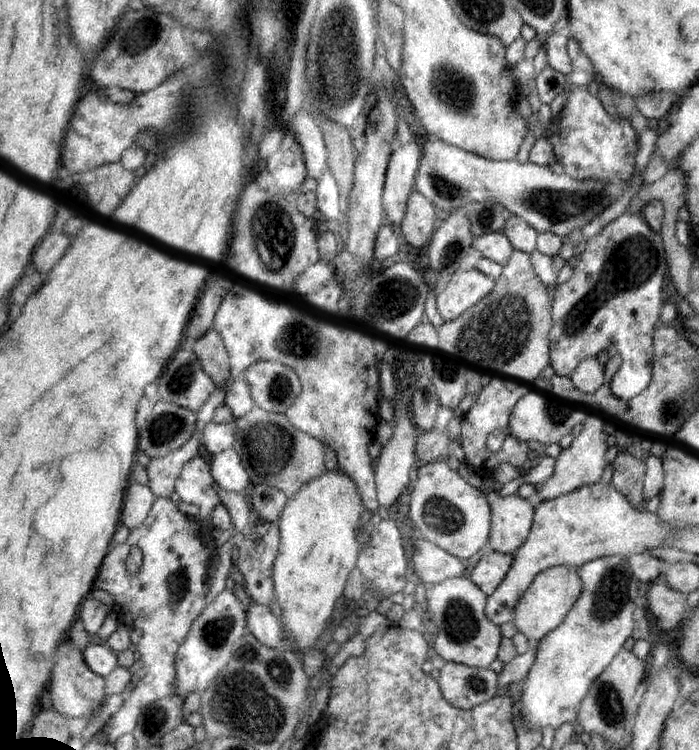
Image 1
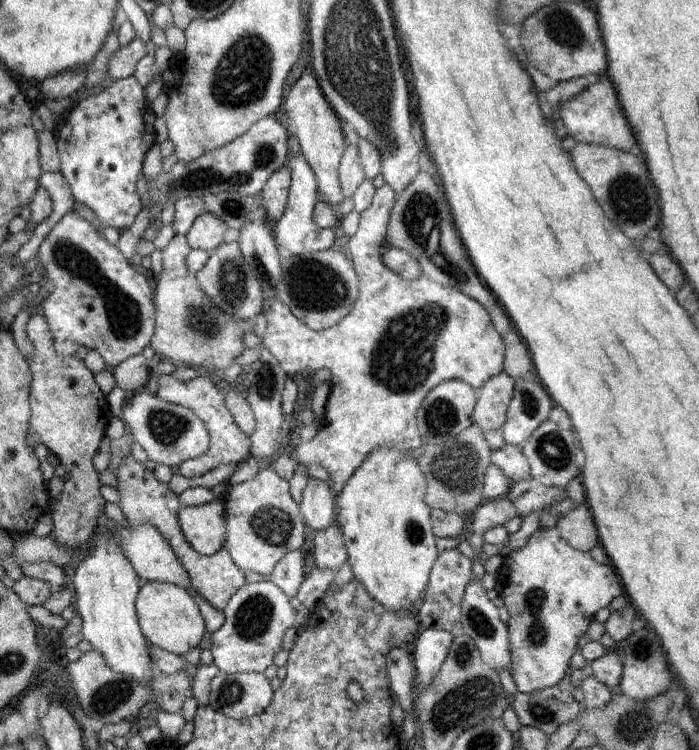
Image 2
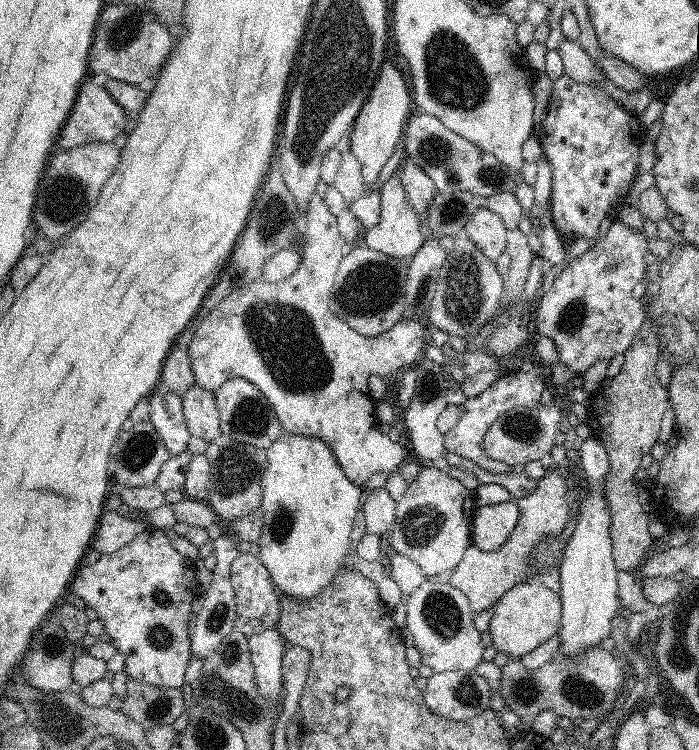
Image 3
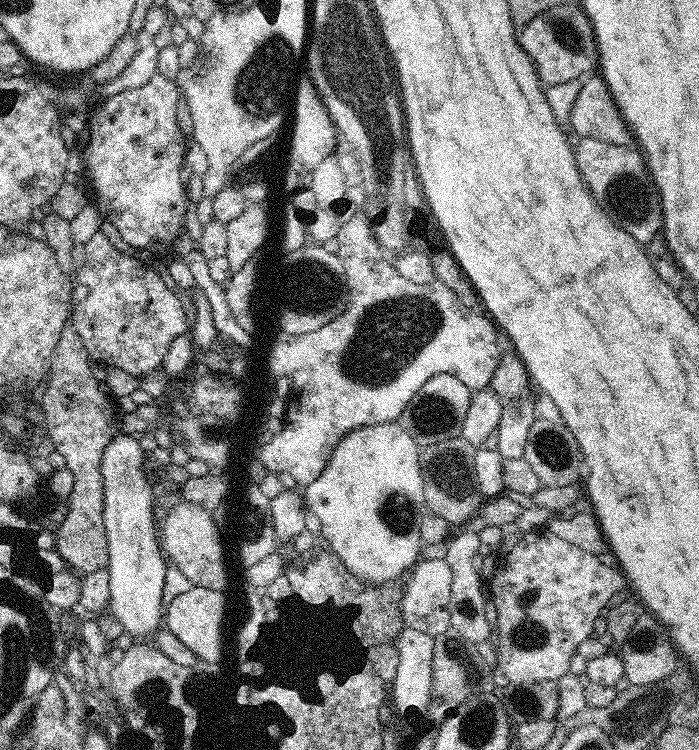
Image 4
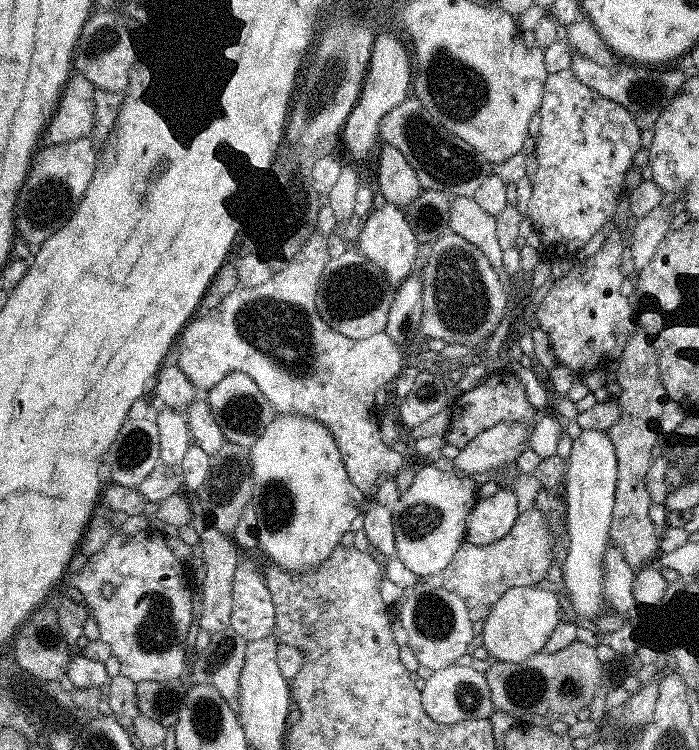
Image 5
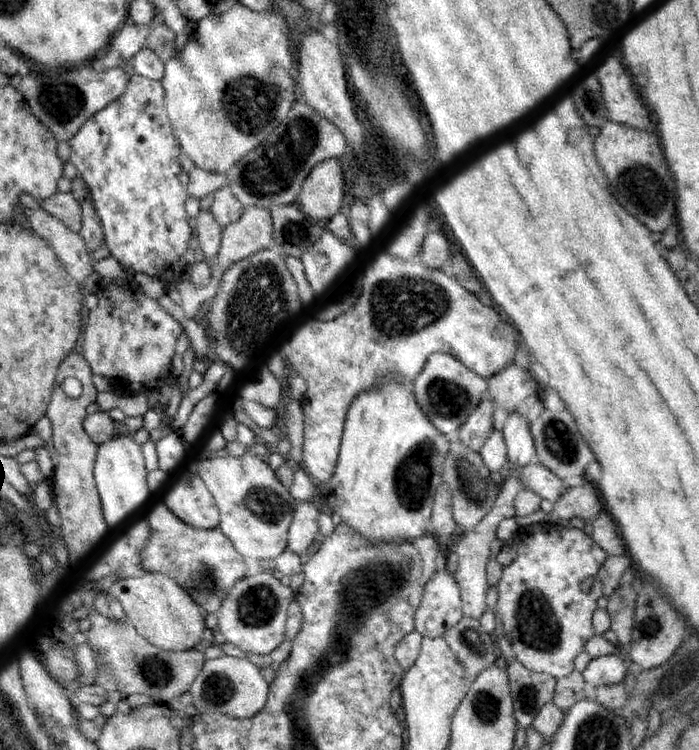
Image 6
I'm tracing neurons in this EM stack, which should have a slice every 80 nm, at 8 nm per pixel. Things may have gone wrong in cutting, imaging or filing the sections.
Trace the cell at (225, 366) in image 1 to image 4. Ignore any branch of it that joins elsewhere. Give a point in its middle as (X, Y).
(486, 407)

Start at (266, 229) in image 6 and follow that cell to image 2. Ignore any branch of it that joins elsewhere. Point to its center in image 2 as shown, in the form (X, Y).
(208, 232)

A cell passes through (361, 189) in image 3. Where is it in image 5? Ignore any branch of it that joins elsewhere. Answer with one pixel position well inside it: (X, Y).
(342, 198)

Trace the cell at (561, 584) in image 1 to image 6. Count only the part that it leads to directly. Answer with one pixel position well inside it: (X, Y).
(157, 608)

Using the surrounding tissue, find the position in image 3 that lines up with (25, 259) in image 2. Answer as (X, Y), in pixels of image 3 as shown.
(673, 259)

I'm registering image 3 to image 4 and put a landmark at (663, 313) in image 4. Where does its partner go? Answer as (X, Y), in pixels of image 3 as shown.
(26, 314)

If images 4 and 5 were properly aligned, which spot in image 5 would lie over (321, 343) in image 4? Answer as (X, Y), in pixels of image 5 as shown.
(344, 347)

